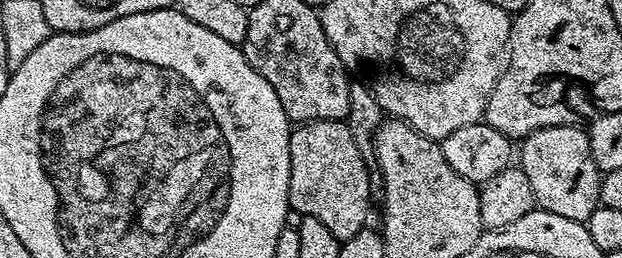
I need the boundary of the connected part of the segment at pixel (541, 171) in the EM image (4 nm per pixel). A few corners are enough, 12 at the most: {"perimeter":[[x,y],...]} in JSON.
{"perimeter":[[583,126],[540,127],[518,165],[539,210],[587,224],[602,172]]}

